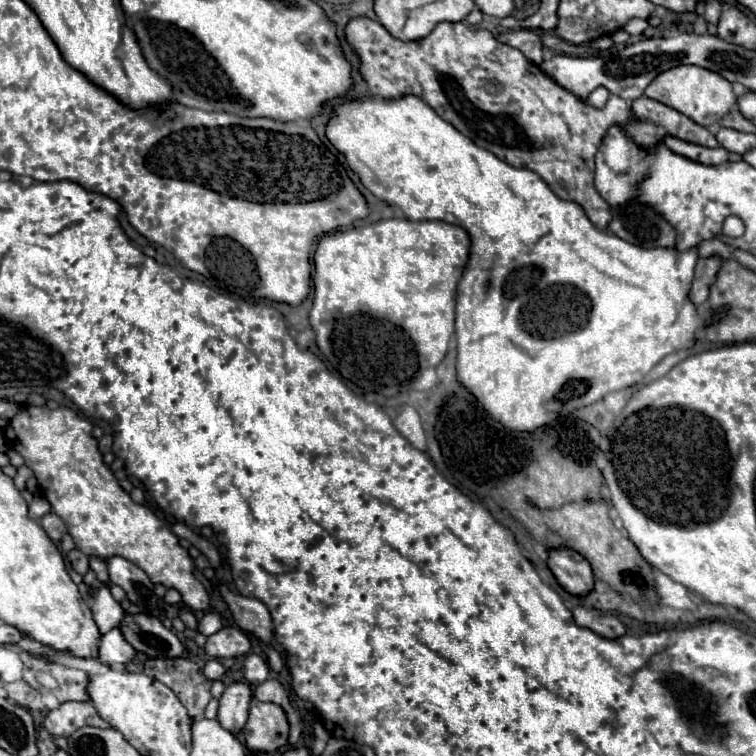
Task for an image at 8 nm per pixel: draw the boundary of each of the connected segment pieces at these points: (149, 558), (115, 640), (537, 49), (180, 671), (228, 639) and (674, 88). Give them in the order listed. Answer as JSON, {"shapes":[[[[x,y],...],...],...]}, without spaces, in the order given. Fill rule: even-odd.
{"shapes":[[[[21,406],[19,414],[9,420],[5,440],[7,446],[25,458],[25,466],[33,470],[41,494],[51,504],[51,512],[63,518],[67,532],[83,554],[95,554],[103,560],[123,556],[137,564],[153,584],[175,588],[185,608],[205,610],[209,600],[207,594],[205,602],[201,598],[203,586],[193,574],[193,558],[179,544],[167,522],[159,520],[147,506],[133,502],[119,486],[109,466],[105,466],[91,430],[93,424],[71,408],[59,406],[49,410],[47,406]]],[[[111,628],[103,638],[99,646],[99,662],[105,666],[123,666],[129,664],[135,656],[135,650],[125,642],[119,628]]],[[[537,30],[505,32],[505,34],[499,34],[499,42],[519,48],[527,56],[527,60],[531,60],[537,66],[541,64],[541,38]]],[[[149,658],[145,662],[145,674],[169,686],[185,704],[191,718],[203,716],[211,700],[211,680],[203,676],[195,662],[185,658]]],[[[221,628],[217,634],[207,638],[205,652],[211,658],[235,658],[251,652],[249,636],[241,628]]],[[[679,66],[679,68],[669,68],[661,72],[645,88],[645,96],[679,110],[681,114],[689,116],[691,120],[707,128],[717,124],[737,102],[737,96],[729,80],[723,80],[723,76],[719,76],[717,72],[711,72],[707,68],[695,68],[695,66]]]]}

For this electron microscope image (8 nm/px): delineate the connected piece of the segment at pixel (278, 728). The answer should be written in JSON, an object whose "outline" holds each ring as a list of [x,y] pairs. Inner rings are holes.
{"outline":[[[253,698],[243,736],[251,752],[275,752],[283,748],[289,736],[289,722],[285,710],[279,704]]]}

